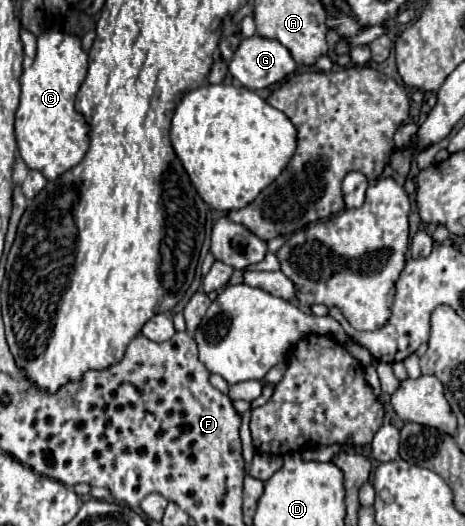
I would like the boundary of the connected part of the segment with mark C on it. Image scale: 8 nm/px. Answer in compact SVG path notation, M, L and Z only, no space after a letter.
M48 28L38 36L38 52L30 68L22 72L20 106L16 110L18 152L32 170L40 170L48 180L58 178L82 160L88 150L90 126L82 114L76 114L76 92L86 78L88 54L78 36L58 28Z

